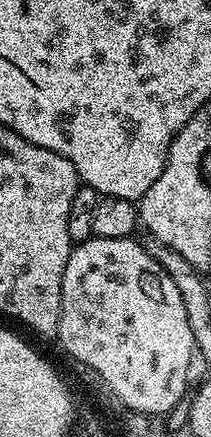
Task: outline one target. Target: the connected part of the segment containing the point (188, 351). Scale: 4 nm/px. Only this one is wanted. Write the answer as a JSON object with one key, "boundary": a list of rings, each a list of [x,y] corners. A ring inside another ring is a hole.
{"boundary":[[[136,237],[116,238],[107,240],[106,238],[89,238],[85,242],[78,242],[70,249],[67,268],[63,268],[63,288],[61,289],[61,319],[57,325],[56,337],[61,338],[61,346],[77,362],[82,362],[89,370],[94,370],[98,374],[100,381],[108,386],[111,393],[127,409],[138,410],[139,413],[152,416],[165,416],[176,406],[182,405],[186,397],[185,385],[189,382],[189,365],[195,358],[195,332],[187,320],[187,308],[183,308],[183,296],[179,296],[179,288],[175,288],[175,280],[161,265],[153,259],[152,253],[137,243]]]}

